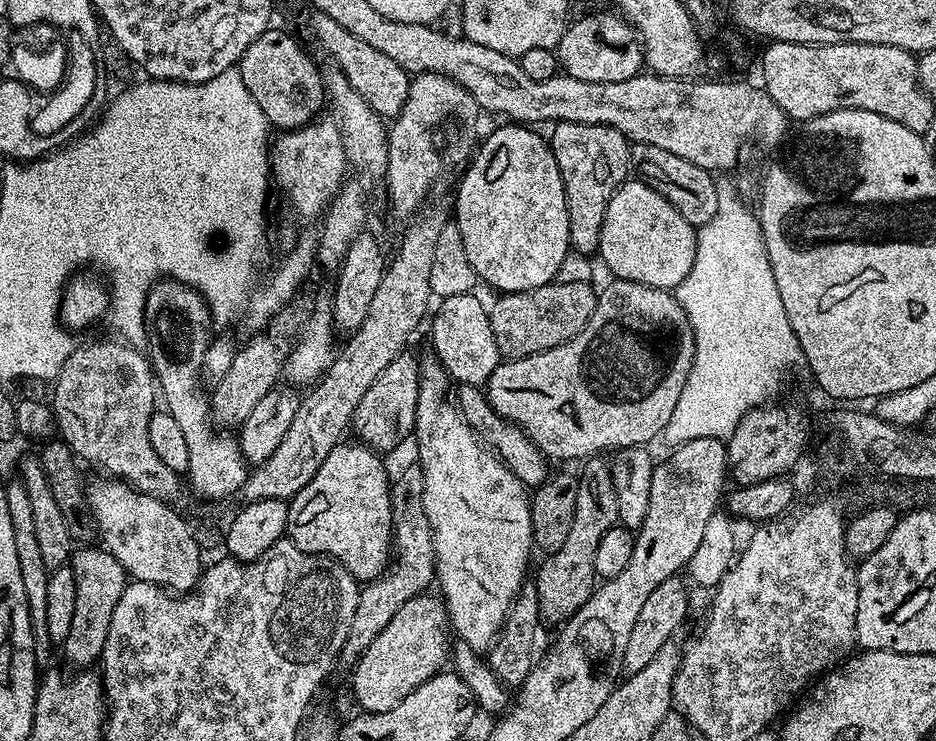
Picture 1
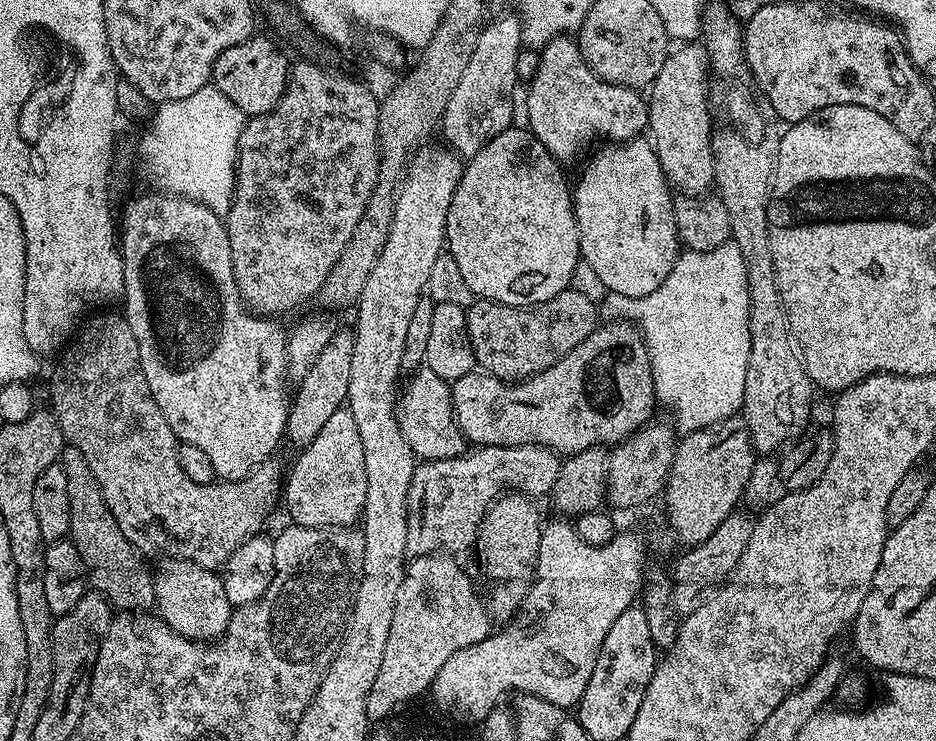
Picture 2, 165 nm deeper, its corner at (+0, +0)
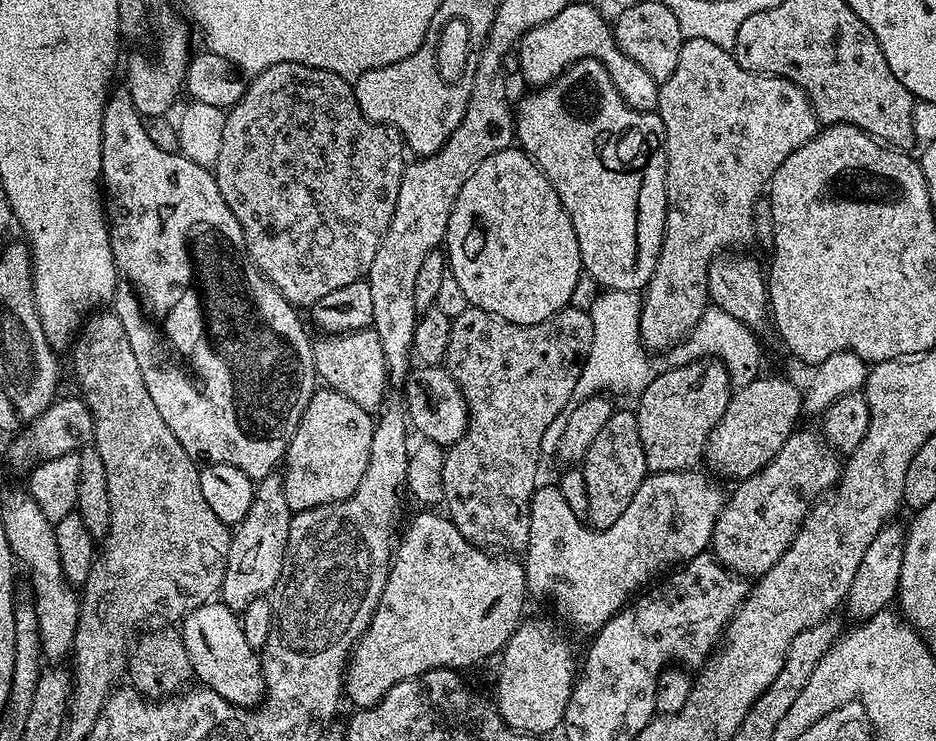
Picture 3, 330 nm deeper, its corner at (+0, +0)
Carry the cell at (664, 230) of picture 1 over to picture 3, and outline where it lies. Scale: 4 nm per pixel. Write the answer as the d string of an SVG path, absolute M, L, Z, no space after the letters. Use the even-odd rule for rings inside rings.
M579 60L556 80L537 87L533 96L524 96L514 108L514 136L519 147L531 160L536 161L537 166L546 174L550 186L558 194L566 214L570 214L570 222L574 226L574 234L578 238L578 250L580 251L580 263L583 271L596 279L599 287L613 292L640 292L647 288L650 278L654 274L654 266L658 262L658 254L662 250L664 241L664 223L668 213L668 183L666 182L666 150L664 149L664 127L659 111L639 112L634 110L618 94L606 66L601 60Z

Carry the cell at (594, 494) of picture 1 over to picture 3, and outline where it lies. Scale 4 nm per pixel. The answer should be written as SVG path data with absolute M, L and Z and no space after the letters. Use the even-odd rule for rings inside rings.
M697 358L677 363L677 368L657 371L656 377L646 386L646 390L638 398L638 406L634 411L638 422L638 438L642 438L642 450L646 452L646 466L649 473L654 472L691 472L696 463L704 460L704 451L708 445L714 426L726 414L726 406L730 402L734 385L728 376L728 368L721 360Z

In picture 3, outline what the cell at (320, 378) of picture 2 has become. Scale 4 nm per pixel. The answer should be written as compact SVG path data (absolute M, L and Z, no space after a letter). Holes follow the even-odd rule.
M279 471L270 473L255 485L256 493L250 502L250 510L246 510L246 518L242 518L240 524L235 525L232 541L230 542L230 554L226 562L226 574L222 578L218 596L224 605L231 608L233 612L240 614L249 608L254 598L268 596L273 591L282 574L286 546L290 538L290 522L294 513L286 502L286 490L284 489L284 478Z

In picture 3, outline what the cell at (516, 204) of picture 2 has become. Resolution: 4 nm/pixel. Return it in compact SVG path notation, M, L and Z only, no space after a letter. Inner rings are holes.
M513 146L506 150L498 150L498 154L490 154L490 158L482 161L482 163L468 175L466 182L462 186L462 190L458 190L458 198L454 202L454 210L450 214L450 222L448 223L446 264L454 274L458 286L462 286L462 290L466 293L466 298L471 307L486 310L506 322L514 322L515 324L537 324L546 318L550 318L558 310L569 307L574 286L577 285L582 273L578 238L574 234L574 226L570 222L570 214L566 214L566 210L562 206L562 202L558 198L554 186L550 186L550 182L546 178L544 171L537 166L536 161L531 160L530 157L524 153L523 148Z

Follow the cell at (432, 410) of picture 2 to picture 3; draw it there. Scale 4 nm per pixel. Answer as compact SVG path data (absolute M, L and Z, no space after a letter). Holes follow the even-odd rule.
M375 327L363 328L360 332L324 334L319 338L312 346L317 377L332 391L375 413L385 403L384 395L390 383L388 359L382 354L382 342L378 342Z

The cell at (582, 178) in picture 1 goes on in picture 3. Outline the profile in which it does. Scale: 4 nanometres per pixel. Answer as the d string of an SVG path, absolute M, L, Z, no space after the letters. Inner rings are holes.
M569 2L550 22L542 22L531 32L524 33L518 41L518 53L521 60L519 75L531 86L543 86L556 80L571 64L579 60L601 60L622 98L634 110L639 112L657 111L656 103L660 97L660 84L630 54L626 54L616 41L613 25L604 20L594 6L581 2Z

